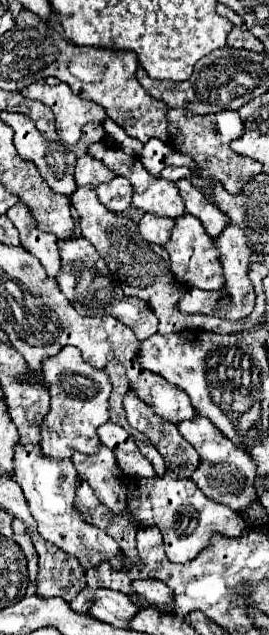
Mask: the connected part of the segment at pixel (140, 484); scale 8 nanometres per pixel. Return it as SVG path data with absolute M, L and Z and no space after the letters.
M155 477L155 479L131 479L127 483L127 507L141 527L159 527L163 531L165 553L173 563L187 563L211 545L211 535L239 537L247 523L237 511L207 499L191 479Z

